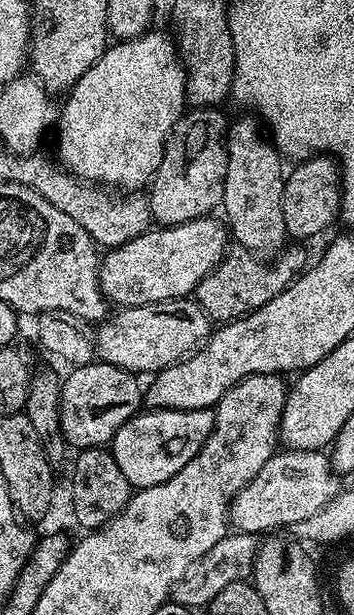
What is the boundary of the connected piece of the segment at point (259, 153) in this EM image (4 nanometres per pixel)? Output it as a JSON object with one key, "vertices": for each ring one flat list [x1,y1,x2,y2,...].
{"vertices":[[251,113,230,124,227,131,226,147,228,149,227,176,224,177,224,191,221,198,221,211,225,213,224,220,232,240,245,247,254,255,269,259,276,256,283,248,287,239,285,222,283,221,282,195,285,188,285,165,279,150,268,138,260,120]]}

